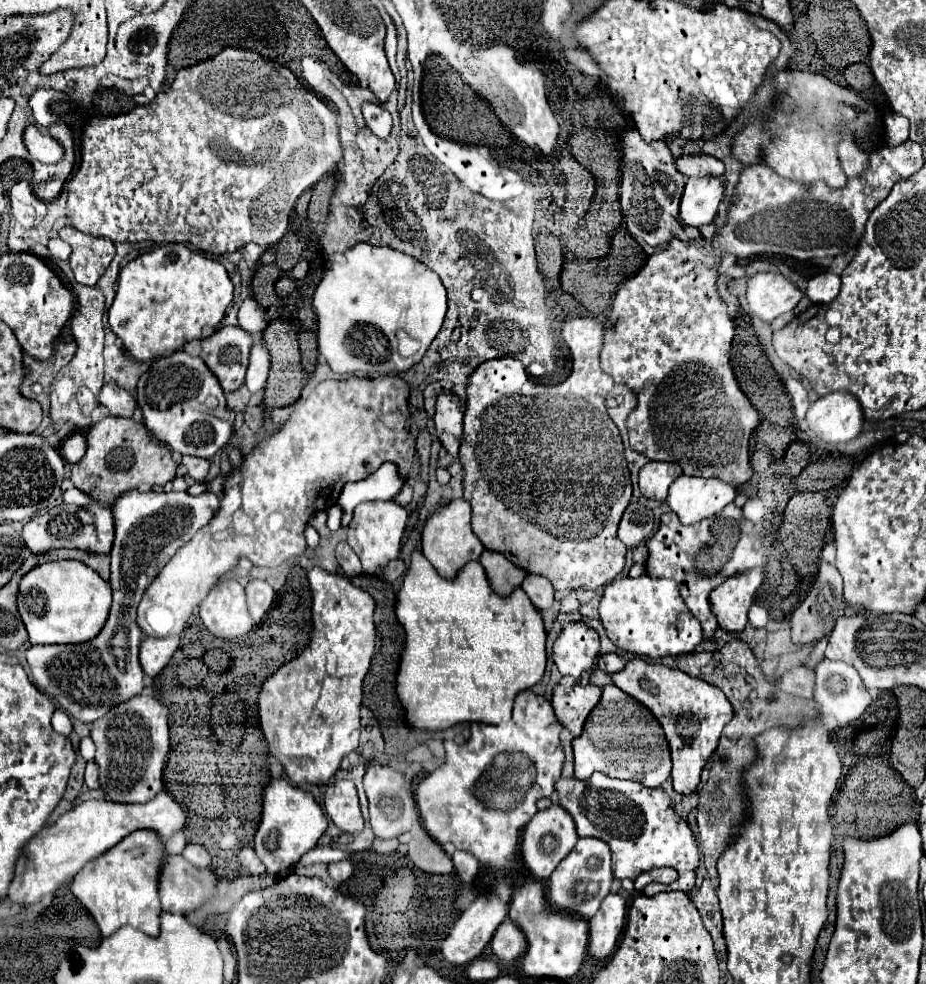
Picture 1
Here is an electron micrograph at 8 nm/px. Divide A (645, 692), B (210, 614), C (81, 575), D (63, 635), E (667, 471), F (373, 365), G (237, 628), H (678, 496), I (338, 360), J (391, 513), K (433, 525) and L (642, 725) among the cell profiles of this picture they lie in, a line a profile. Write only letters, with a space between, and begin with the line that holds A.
A
B G
C D
E
F I
H
J
K
L

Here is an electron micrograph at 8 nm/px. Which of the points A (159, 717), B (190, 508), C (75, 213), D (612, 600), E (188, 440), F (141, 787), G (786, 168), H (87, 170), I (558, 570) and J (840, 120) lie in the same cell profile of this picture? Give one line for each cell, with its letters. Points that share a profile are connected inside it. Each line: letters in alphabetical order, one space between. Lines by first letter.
A F
B
C H
D
E
G J
I

